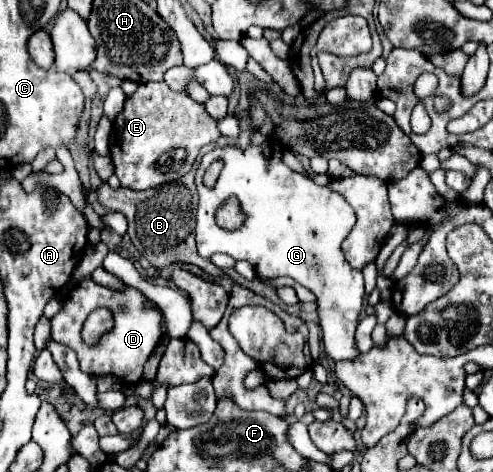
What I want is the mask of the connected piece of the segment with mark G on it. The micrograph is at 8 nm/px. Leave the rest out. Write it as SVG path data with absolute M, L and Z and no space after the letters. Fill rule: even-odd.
M269 139L262 145L251 145L245 150L237 147L215 147L203 155L195 175L199 191L197 207L197 249L201 257L213 253L227 253L235 259L245 259L255 267L259 279L291 277L317 295L319 325L323 329L325 353L335 359L355 359L355 327L363 305L363 275L349 267L343 257L341 243L349 235L355 223L355 213L339 193L329 187L319 187L309 177L291 171L283 159L283 145L277 139ZM221 159L223 169L215 187L203 185L207 167ZM229 197L241 201L241 209L247 221L237 231L221 229L215 221L215 203L223 205Z

